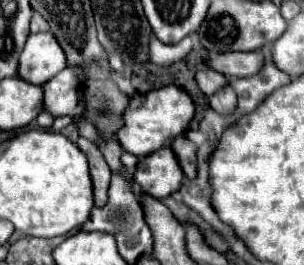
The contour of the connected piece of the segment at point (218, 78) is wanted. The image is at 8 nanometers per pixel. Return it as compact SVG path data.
M203 69L203 71L197 73L195 79L197 79L199 89L201 89L207 97L213 95L217 89L221 89L221 87L225 87L225 85L229 83L229 79L227 79L223 73L215 71L215 69Z

